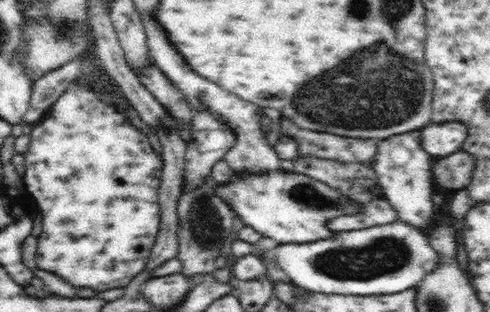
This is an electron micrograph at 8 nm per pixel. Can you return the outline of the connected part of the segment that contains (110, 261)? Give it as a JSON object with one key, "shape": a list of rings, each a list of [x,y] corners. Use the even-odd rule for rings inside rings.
{"shape":[[[77,80],[71,81],[67,85],[67,90],[64,90],[63,94],[58,96],[52,105],[50,117],[43,118],[36,125],[33,125],[29,135],[30,145],[28,151],[23,154],[25,163],[23,183],[25,183],[27,191],[32,195],[32,198],[35,199],[37,211],[43,214],[42,226],[45,226],[45,228],[42,228],[43,232],[37,238],[36,263],[38,268],[56,274],[74,287],[91,288],[99,292],[111,290],[111,288],[125,288],[145,268],[151,249],[160,231],[159,190],[163,168],[160,154],[151,147],[147,135],[137,129],[136,126],[133,126],[125,114],[119,113],[119,111],[115,110],[115,107],[103,102],[98,98],[97,93],[87,88],[87,86],[81,85]],[[69,218],[71,220],[73,218],[79,218],[79,220],[87,220],[89,218],[89,226],[73,226],[73,222],[71,224],[65,222]]]}

